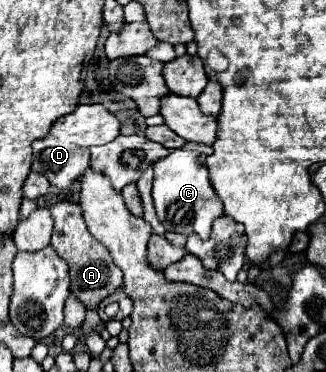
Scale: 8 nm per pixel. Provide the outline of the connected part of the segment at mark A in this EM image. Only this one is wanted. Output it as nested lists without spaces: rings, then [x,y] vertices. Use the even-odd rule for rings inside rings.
[[[56,203],[50,207],[50,213],[54,219],[54,233],[50,245],[70,267],[70,291],[84,303],[86,309],[96,311],[104,297],[112,295],[116,289],[122,287],[122,271],[112,263],[108,249],[102,243],[98,243],[88,231],[78,203]]]

